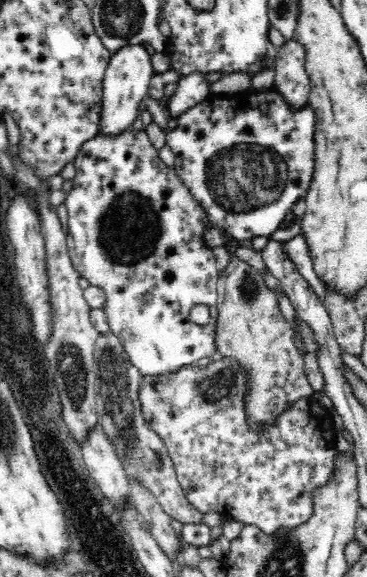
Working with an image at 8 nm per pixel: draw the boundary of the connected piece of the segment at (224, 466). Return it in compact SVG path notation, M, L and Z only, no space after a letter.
M218 356L205 368L193 364L170 376L144 376L140 401L146 423L168 447L180 486L191 505L203 514L217 512L222 517L257 526L264 534L272 536L302 526L312 518L314 490L326 486L334 476L342 443L334 430L332 415L325 412L312 395L288 401L288 406L274 422L260 422L260 430L254 430L246 412L248 382L250 372L236 357Z

